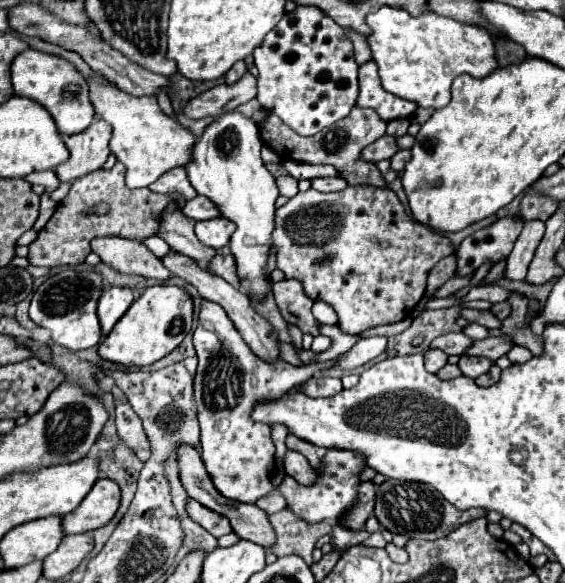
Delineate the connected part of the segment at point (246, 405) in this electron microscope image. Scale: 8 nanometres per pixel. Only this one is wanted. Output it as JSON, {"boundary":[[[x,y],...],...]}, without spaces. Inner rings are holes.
{"boundary":[[[204,301],[202,305],[198,327],[194,331],[194,347],[200,361],[194,397],[198,407],[204,467],[222,497],[238,503],[256,503],[274,489],[270,475],[274,471],[276,449],[270,437],[270,427],[250,419],[254,399],[262,399],[262,395],[268,399],[274,399],[274,395],[284,395],[304,379],[310,379],[314,371],[333,367],[336,360],[302,367],[294,367],[286,361],[262,363],[262,359],[254,359],[250,347],[242,343],[242,337],[234,331],[226,311],[212,301]]]}

